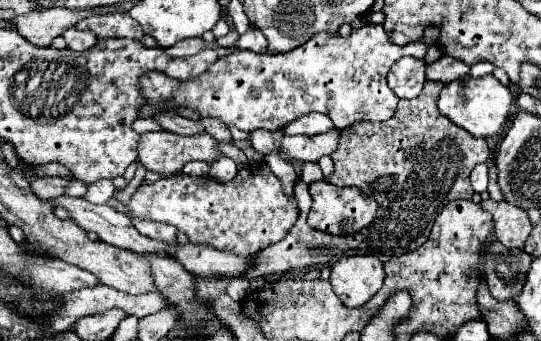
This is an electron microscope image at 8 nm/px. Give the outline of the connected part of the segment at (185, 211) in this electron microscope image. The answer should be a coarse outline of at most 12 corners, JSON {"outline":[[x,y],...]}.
{"outline":[[267,164],[141,184],[133,218],[237,256],[299,216]]}

